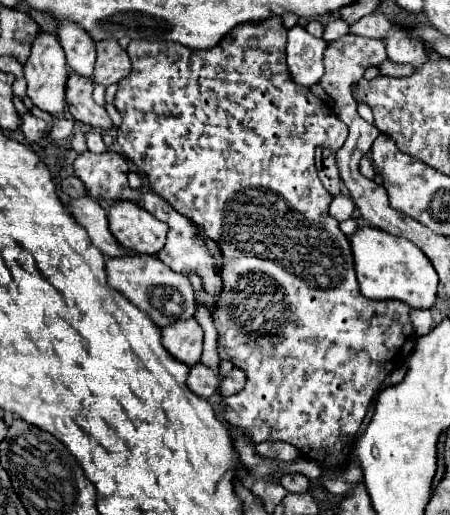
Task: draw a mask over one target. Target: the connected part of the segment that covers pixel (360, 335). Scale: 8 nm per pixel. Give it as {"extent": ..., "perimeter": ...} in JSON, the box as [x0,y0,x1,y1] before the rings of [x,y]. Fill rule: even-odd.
{"extent":[115,16,417,468],"perimeter":[[[271,16],[261,22],[245,22],[241,26],[235,26],[225,38],[221,38],[217,46],[209,50],[189,50],[177,42],[133,40],[127,46],[133,70],[127,78],[119,82],[115,98],[115,108],[123,116],[117,142],[121,144],[125,156],[137,166],[137,170],[141,174],[147,174],[151,188],[159,196],[163,196],[177,212],[199,224],[205,234],[219,244],[223,252],[223,292],[217,298],[217,310],[213,310],[213,320],[219,332],[219,356],[221,360],[231,360],[247,374],[247,386],[243,388],[243,392],[225,398],[229,410],[227,414],[223,414],[223,418],[237,430],[249,434],[249,438],[257,444],[265,440],[283,440],[301,448],[299,452],[303,458],[315,460],[323,468],[341,468],[349,460],[355,434],[359,432],[377,390],[393,370],[407,364],[407,358],[415,348],[417,334],[413,332],[409,320],[411,308],[405,302],[369,300],[359,292],[349,240],[339,230],[339,222],[329,216],[329,204],[333,196],[321,184],[315,168],[315,150],[327,148],[335,154],[347,138],[347,126],[335,116],[329,104],[313,96],[309,88],[305,90],[305,86],[299,86],[291,80],[289,68],[285,66],[285,34],[287,30],[281,22],[281,16]]]}

